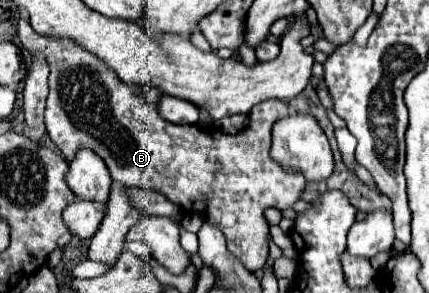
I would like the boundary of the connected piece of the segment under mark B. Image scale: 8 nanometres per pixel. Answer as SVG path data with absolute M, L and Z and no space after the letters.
M24 20L18 22L18 36L24 48L30 54L40 54L46 58L50 68L50 94L46 102L46 130L52 142L62 150L66 160L72 160L76 150L92 148L106 162L112 180L122 182L126 186L140 186L148 190L156 190L164 194L168 200L186 210L202 212L210 222L214 222L226 236L228 252L238 258L246 270L256 272L266 264L268 258L268 222L264 218L266 208L286 210L292 208L304 190L304 176L300 170L284 170L278 162L272 160L272 126L278 118L288 116L288 106L280 100L266 100L256 104L250 110L250 126L238 134L224 134L220 130L198 130L196 126L178 126L160 118L158 100L162 92L152 86L124 84L118 74L88 54L88 50L80 50L76 42L68 42L68 38L48 38L44 34L36 34L32 26Z

